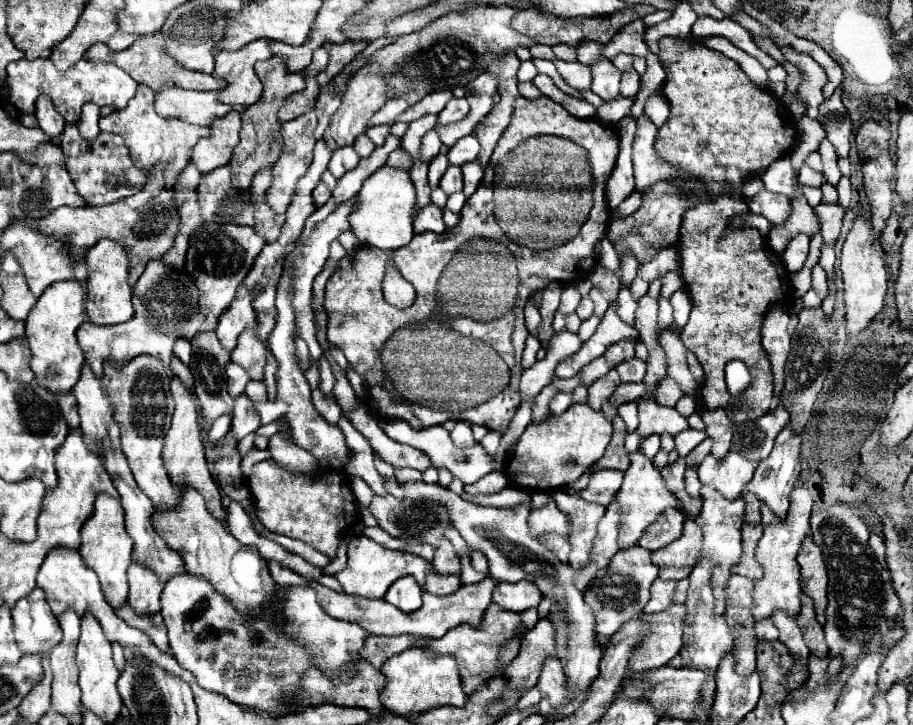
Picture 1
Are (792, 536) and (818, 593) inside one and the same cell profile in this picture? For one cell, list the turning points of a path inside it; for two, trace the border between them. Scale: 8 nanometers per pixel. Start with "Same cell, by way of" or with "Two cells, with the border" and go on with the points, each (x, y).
Two cells, with the border (802, 592), (800, 580), (800, 567), (797, 563), (796, 558), (799, 554), (801, 543), (805, 540), (805, 537), (808, 534), (810, 534)

